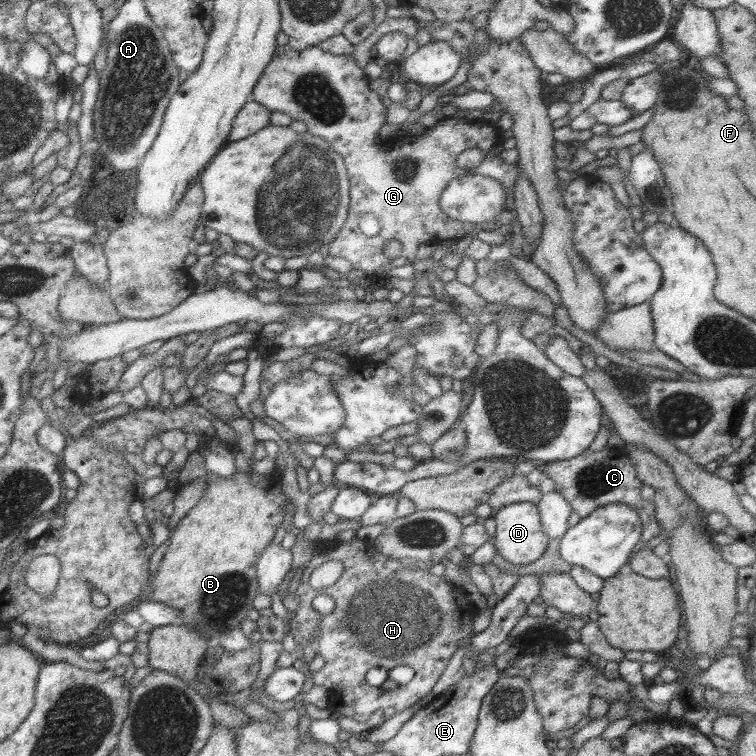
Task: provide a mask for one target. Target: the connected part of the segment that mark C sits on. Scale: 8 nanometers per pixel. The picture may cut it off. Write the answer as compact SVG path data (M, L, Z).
M608 445L598 451L588 448L574 458L547 463L544 472L554 480L555 490L564 496L581 519L586 518L598 506L624 503L634 507L643 522L640 541L647 543L660 535L655 504L642 498L641 490L644 484L638 478L638 471L624 448Z

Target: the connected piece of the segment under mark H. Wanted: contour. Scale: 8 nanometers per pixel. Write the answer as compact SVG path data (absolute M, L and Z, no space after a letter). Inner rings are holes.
M355 536L352 540L348 542L340 542L340 541L333 541L331 542L330 546L326 546L324 550L321 550L318 555L314 556L312 560L307 564L307 569L303 572L302 576L299 576L298 582L294 585L292 591L293 595L300 599L300 606L297 608L296 613L294 616L294 623L302 625L302 629L304 629L304 636L300 636L300 640L309 640L313 635L315 630L320 630L322 633L322 637L318 640L317 648L318 653L323 657L325 660L325 664L323 668L320 668L317 673L313 673L316 675L314 679L315 686L322 686L322 688L326 688L326 690L330 690L330 694L334 694L334 700L338 700L338 702L330 702L329 708L333 711L334 714L339 716L351 716L358 722L368 722L370 720L370 716L372 716L373 712L376 712L379 708L383 710L383 718L384 720L388 720L392 718L396 713L405 711L406 709L410 709L412 706L416 705L421 698L424 698L426 694L430 693L432 687L437 684L437 681L442 676L445 669L450 665L450 663L456 661L457 657L459 656L459 651L456 648L456 645L459 640L463 638L472 636L473 632L471 629L472 620L476 618L476 611L473 603L469 600L468 594L466 594L465 589L462 585L454 585L451 586L444 580L443 577L438 577L435 575L430 574L429 566L425 562L420 562L418 560L412 560L409 558L400 558L398 560L392 558L392 560L388 560L386 556L376 552L374 550L374 546L368 539L360 539ZM330 560L340 560L342 564L344 564L344 573L342 573L342 577L338 579L338 581L328 588L323 588L322 590L316 590L309 586L309 579L311 578L311 573L318 568L318 566L322 566L324 562L330 562ZM319 595L327 595L328 597L332 598L335 602L335 609L329 615L322 615L319 614L317 611L314 610L312 601L315 597ZM391 666L407 666L414 669L416 674L412 681L406 686L398 686L397 689L394 691L382 691L381 687L370 686L368 682L366 682L366 673L374 668L374 667L386 667L390 668Z

